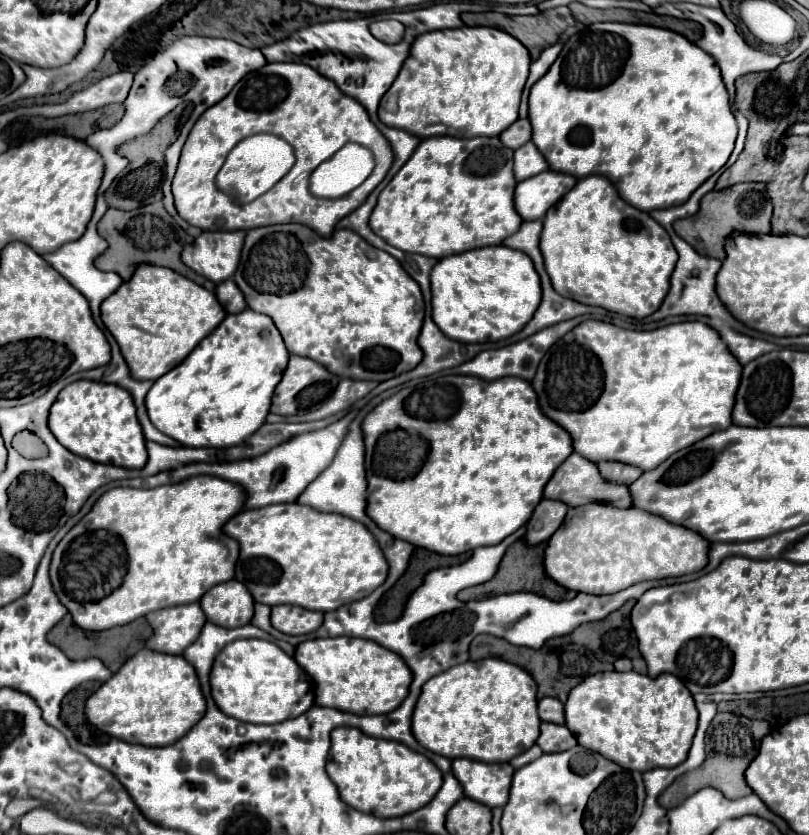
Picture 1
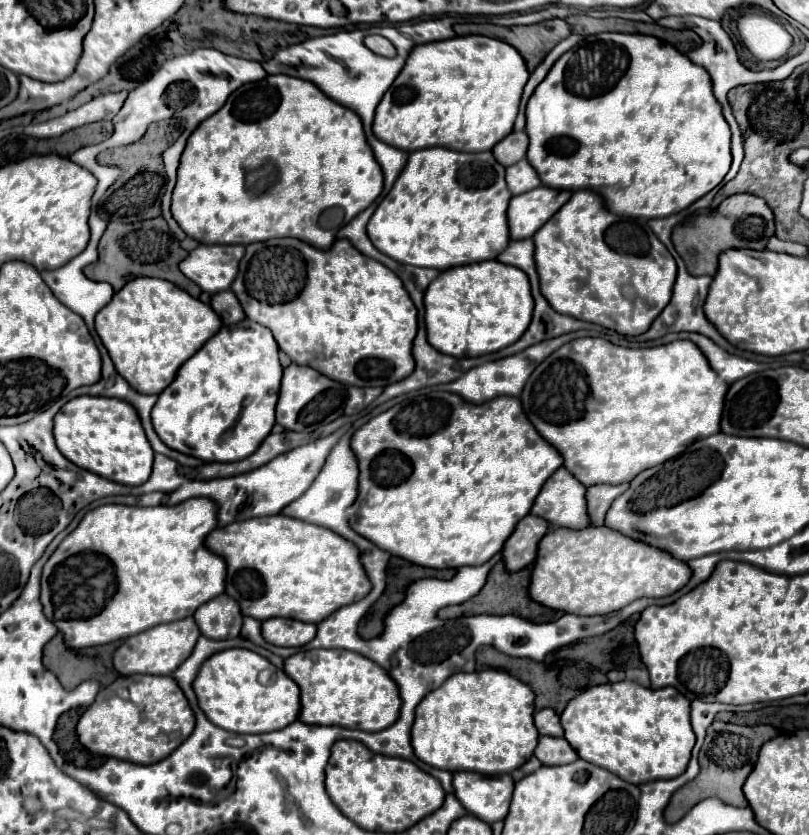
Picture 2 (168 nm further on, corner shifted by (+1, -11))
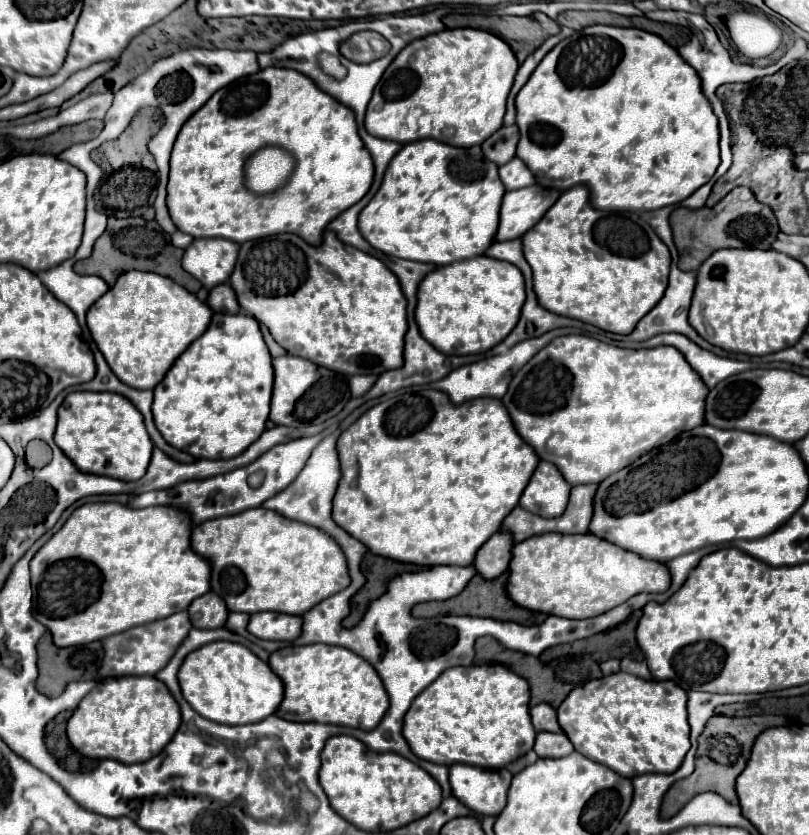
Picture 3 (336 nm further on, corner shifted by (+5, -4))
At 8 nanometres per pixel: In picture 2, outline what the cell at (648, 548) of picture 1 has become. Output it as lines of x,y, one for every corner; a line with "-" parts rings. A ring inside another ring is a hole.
588,526
582,530
554,528
538,546
538,558
530,580
530,596
532,600
554,610
564,610
580,616
594,616
620,610
626,604
644,596
648,598
670,596
682,586
686,586
690,578
692,568
686,562
674,558
670,552
664,552
662,548
654,548
646,542
628,538
620,532
612,532
612,528
608,526

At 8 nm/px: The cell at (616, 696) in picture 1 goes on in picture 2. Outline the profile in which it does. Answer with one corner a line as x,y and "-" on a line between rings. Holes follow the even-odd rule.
630,680
584,690
562,712
562,728
582,760
606,768
630,784
680,776
696,742
690,726
690,700
684,694
676,688
644,688

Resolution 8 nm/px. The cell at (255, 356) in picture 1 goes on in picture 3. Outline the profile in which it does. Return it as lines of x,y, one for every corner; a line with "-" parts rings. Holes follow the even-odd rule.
214,313
206,333
178,357
154,389
152,413
158,431
170,445
200,459
230,459
244,453
266,429
274,383
272,360
254,317

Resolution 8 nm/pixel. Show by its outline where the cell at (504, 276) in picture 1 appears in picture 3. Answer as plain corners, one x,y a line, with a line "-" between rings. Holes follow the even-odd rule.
474,257
428,273
418,285
414,315
422,337
434,349
444,355
472,355
492,349
516,327
524,299
524,277
518,267
508,261

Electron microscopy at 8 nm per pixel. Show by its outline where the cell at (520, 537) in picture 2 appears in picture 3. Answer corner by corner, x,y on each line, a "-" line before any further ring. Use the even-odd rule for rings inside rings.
498,531
478,549
476,559
474,559
474,569
480,573
484,579
494,579
502,575
508,569
508,563
512,559
512,547
514,541
506,531

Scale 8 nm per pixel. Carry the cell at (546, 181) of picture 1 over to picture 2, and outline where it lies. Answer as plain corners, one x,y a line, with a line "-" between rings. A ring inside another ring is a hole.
538,186
530,192
512,196
508,206
510,238
512,240
532,238
538,232
538,228
546,224
550,216
554,216
554,212
558,212
566,204
570,196
572,192
546,186

